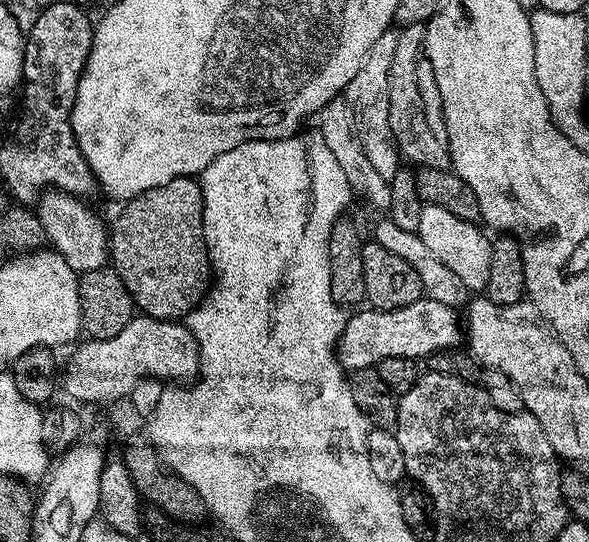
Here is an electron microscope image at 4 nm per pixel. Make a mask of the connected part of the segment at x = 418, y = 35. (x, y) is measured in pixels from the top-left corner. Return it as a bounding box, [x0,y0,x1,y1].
[387,23,448,165]

